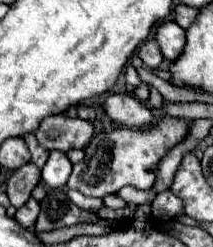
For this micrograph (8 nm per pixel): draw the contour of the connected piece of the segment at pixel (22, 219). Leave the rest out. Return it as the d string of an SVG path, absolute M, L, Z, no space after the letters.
M30 198L18 212L16 212L16 222L20 224L20 226L24 226L24 228L32 228L34 224L36 224L36 218L38 218L38 214L40 214L40 204L34 200L34 198Z

